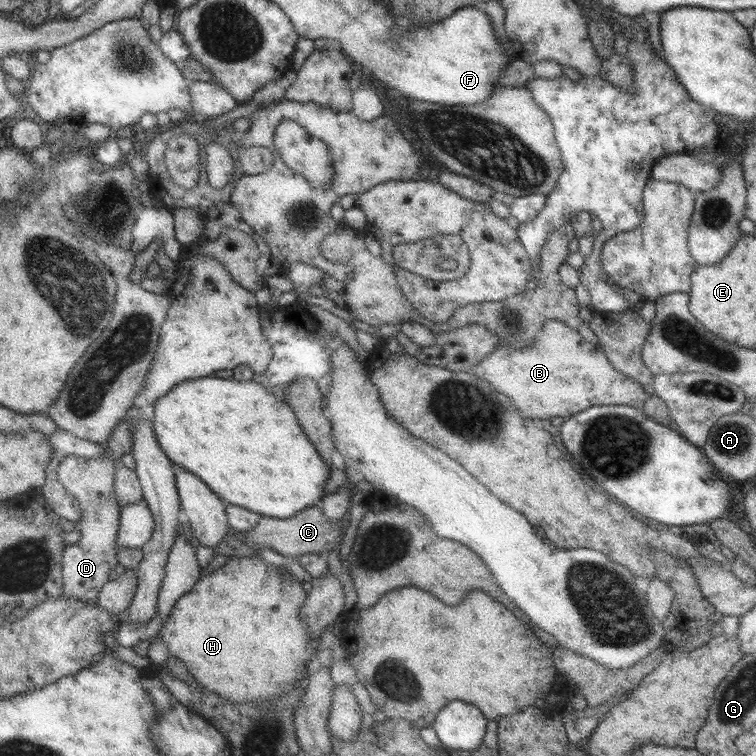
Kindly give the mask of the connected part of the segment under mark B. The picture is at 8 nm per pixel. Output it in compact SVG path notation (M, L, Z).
M547 319L541 326L541 331L535 337L535 341L529 346L523 349L497 346L470 371L475 373L477 378L487 381L491 390L507 396L519 414L523 418L530 419L547 419L552 416L561 416L566 419L572 414L577 414L595 405L625 405L642 408L648 396L638 382L611 367L598 345L586 342L575 330L553 319Z

